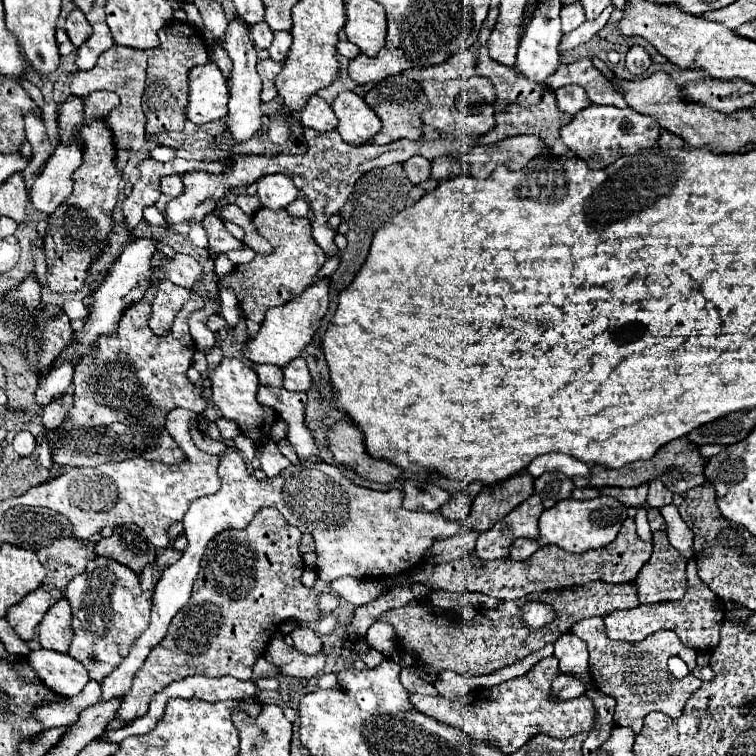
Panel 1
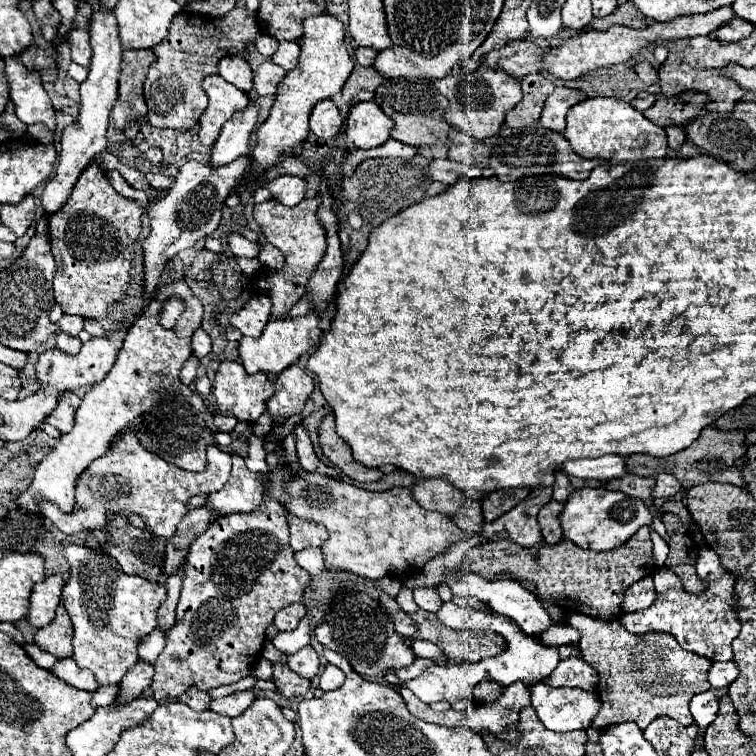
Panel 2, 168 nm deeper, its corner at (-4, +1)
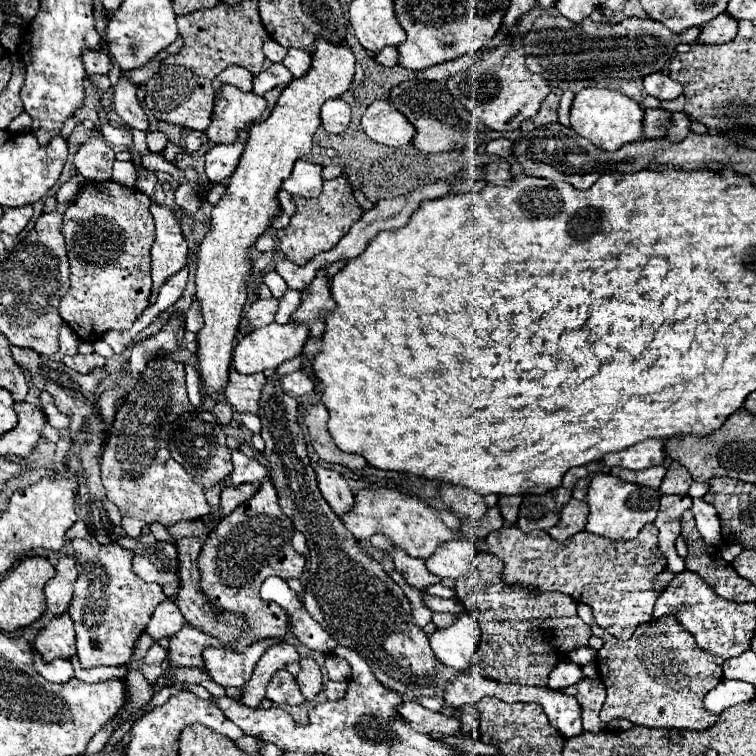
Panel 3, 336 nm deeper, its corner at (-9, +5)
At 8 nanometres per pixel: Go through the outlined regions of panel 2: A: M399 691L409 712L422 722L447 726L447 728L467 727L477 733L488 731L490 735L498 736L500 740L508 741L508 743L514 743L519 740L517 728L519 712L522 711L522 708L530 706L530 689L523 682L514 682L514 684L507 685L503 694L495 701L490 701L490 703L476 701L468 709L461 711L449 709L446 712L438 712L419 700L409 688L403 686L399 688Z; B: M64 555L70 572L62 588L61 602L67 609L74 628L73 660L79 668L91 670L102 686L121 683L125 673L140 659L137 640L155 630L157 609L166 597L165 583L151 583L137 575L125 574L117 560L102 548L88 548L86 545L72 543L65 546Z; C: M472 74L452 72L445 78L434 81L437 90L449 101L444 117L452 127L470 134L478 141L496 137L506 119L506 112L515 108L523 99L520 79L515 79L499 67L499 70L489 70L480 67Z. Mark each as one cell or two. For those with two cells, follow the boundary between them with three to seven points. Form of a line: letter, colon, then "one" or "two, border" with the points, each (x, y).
A: one
B: one
C: one

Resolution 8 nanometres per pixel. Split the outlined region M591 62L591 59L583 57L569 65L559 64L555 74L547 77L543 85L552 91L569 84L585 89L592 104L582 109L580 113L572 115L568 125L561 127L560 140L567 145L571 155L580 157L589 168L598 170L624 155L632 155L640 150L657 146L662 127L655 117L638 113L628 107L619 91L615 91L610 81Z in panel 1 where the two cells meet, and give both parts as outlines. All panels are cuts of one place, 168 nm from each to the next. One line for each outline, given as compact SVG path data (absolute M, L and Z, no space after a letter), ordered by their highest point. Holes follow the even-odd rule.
M583 57L569 65L559 64L555 74L547 77L543 85L555 91L560 87L575 84L585 89L592 104L628 107L619 91L615 91L610 81L591 62L591 59Z
M589 104L572 115L568 125L559 130L560 140L567 145L571 155L580 157L589 168L598 170L607 167L624 155L632 155L657 146L662 127L655 117L633 111L630 107Z

